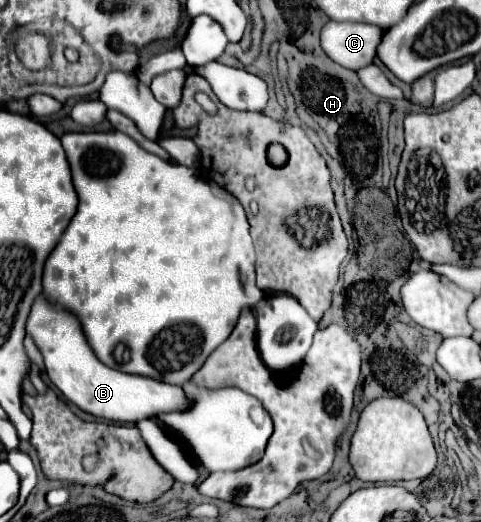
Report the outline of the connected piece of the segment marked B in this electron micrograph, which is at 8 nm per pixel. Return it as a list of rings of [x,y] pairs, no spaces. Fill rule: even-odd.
[[[41,293],[31,307],[31,313],[27,317],[25,333],[33,337],[35,345],[43,353],[47,377],[51,383],[79,409],[103,417],[109,421],[119,423],[137,423],[141,419],[157,417],[165,411],[175,409],[187,409],[187,397],[181,387],[167,385],[155,379],[147,379],[141,375],[129,375],[121,373],[117,369],[111,369],[103,365],[97,355],[93,353],[91,345],[85,339],[85,333],[81,329],[81,321],[71,313],[47,299],[45,293]]]

